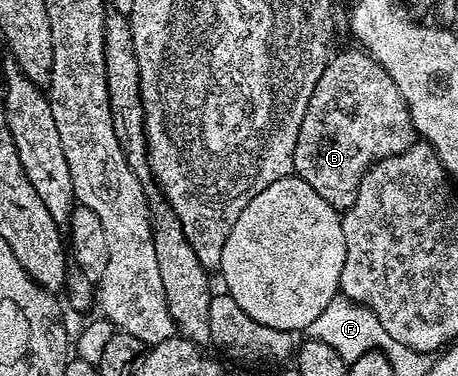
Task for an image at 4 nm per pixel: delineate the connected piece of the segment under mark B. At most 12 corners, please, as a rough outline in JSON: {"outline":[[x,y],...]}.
{"outline":[[336,51],[293,150],[329,206],[417,133],[368,52]]}

